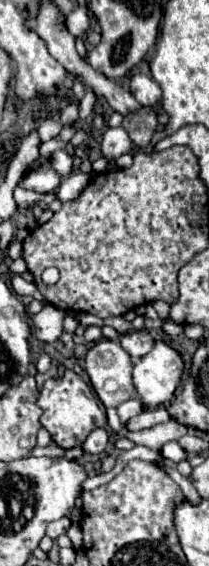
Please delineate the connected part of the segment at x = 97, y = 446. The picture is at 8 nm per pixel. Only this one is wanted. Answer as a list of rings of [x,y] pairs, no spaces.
[[[94,429],[94,433],[90,433],[90,437],[86,437],[84,441],[84,451],[88,453],[102,453],[108,445],[108,431],[106,429]]]

